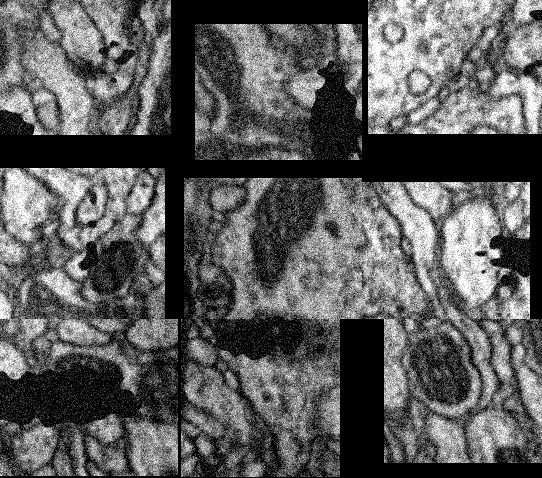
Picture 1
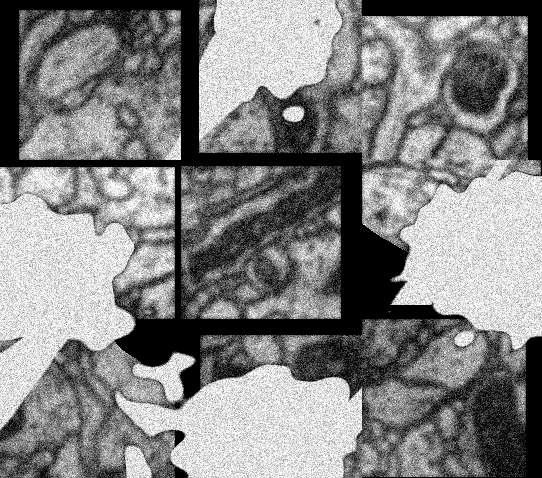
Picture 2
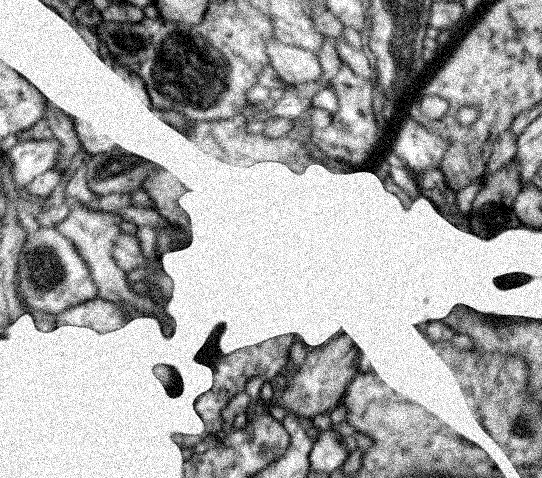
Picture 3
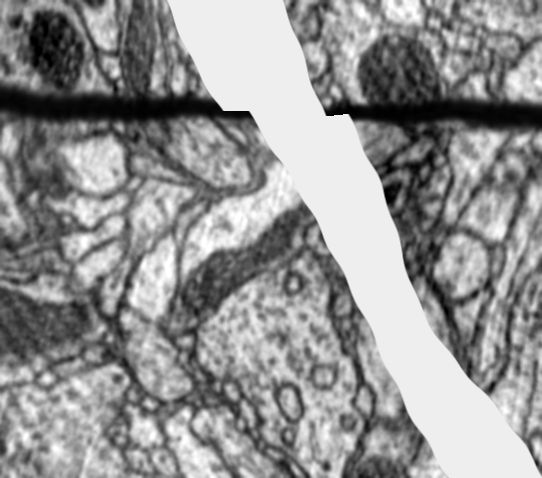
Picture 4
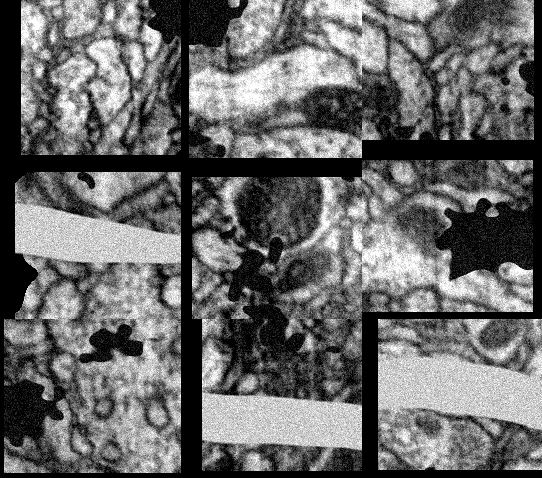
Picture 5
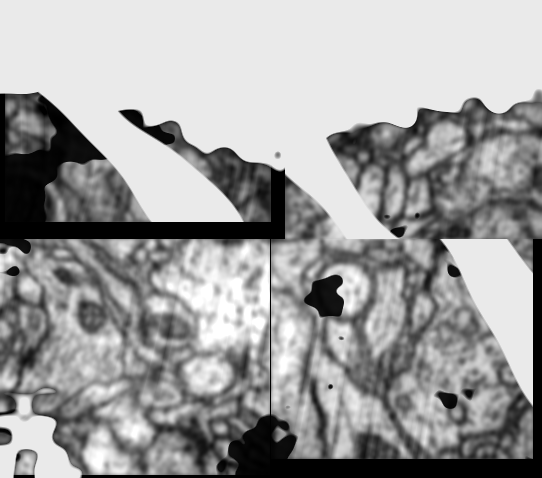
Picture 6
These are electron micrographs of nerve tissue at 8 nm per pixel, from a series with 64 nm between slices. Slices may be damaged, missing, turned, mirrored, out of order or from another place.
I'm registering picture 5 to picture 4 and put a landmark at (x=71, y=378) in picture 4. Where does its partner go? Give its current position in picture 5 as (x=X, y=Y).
(x=480, y=74)

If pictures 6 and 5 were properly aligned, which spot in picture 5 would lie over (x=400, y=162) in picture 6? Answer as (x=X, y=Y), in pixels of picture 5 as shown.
(x=112, y=24)

